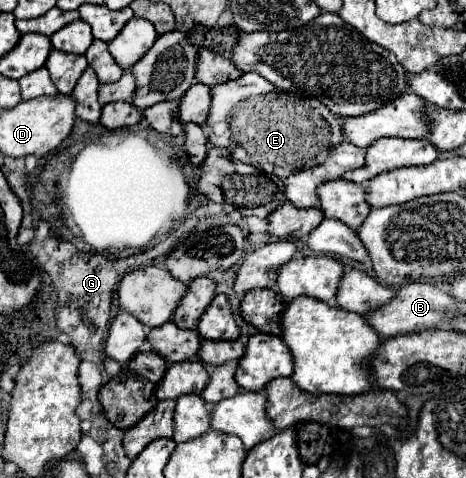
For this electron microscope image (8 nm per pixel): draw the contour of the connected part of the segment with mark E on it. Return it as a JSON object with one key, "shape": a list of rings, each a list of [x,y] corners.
{"shape":[[[244,73],[236,81],[214,85],[210,93],[212,93],[212,105],[210,105],[208,119],[202,125],[204,133],[208,135],[210,147],[224,147],[230,151],[234,161],[248,163],[280,179],[288,177],[290,173],[298,173],[300,169],[312,169],[316,165],[322,165],[332,145],[344,141],[340,119],[334,113],[330,113],[326,105],[322,105],[312,97],[296,97],[284,93],[276,89],[272,83],[268,83],[264,77],[260,77],[258,73]]]}

